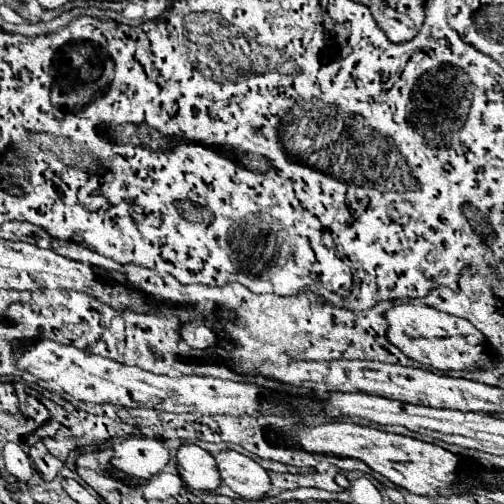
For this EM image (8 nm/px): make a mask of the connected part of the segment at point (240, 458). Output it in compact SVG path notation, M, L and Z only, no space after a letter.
M234 450L218 452L216 464L222 474L222 482L230 486L238 496L246 500L258 500L270 490L268 472L248 454Z

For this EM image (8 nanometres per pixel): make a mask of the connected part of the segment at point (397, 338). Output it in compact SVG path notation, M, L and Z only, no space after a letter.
M402 304L386 312L386 322L388 342L396 344L396 348L400 348L414 362L422 362L442 372L490 366L490 356L484 350L484 334L466 318L440 312L428 304Z

